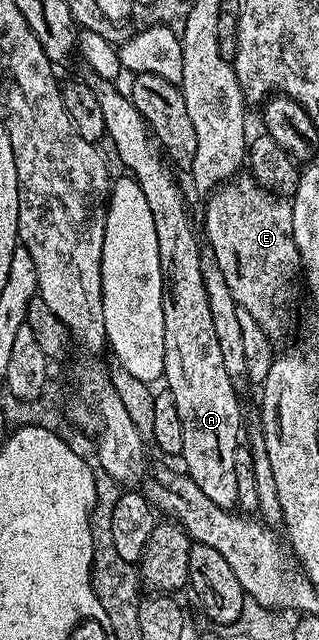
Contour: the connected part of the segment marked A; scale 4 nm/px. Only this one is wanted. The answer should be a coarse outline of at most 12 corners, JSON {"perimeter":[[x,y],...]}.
{"perimeter":[[90,73],[155,216],[163,382],[184,473],[237,506],[242,399],[215,336],[203,242],[132,97]]}

